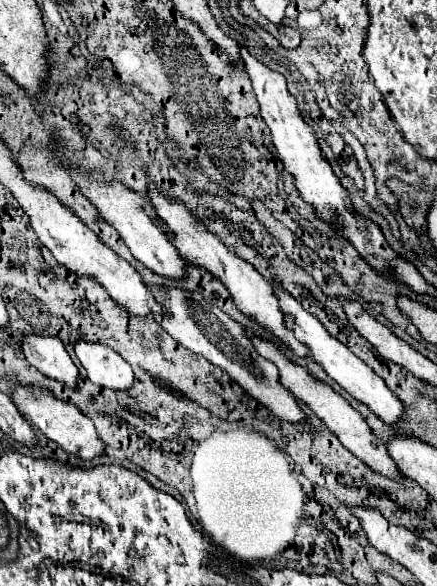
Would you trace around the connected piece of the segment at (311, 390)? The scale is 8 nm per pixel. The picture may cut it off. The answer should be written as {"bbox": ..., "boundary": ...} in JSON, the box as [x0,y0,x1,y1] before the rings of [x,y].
{"bbox":[251,337,405,481],"boundary":[[[251,337],[251,339],[253,339],[253,343],[255,343],[255,349],[257,349],[261,355],[267,355],[267,359],[271,359],[271,361],[279,367],[283,385],[289,387],[289,391],[293,391],[293,395],[299,397],[315,415],[319,415],[319,417],[325,421],[325,425],[337,435],[337,439],[339,439],[351,453],[355,453],[355,457],[359,457],[363,463],[367,463],[367,467],[371,467],[371,469],[373,469],[375,473],[379,473],[379,475],[385,475],[385,477],[389,477],[389,479],[393,479],[393,481],[403,481],[403,479],[405,479],[405,475],[399,471],[397,463],[391,459],[385,441],[381,441],[381,439],[373,433],[373,429],[365,423],[365,419],[361,417],[359,411],[355,411],[355,409],[353,409],[339,393],[335,393],[329,385],[325,385],[325,383],[321,383],[319,379],[311,377],[303,367],[291,363],[273,343],[269,343],[269,341],[265,341],[265,339],[257,339],[257,337]]]}

